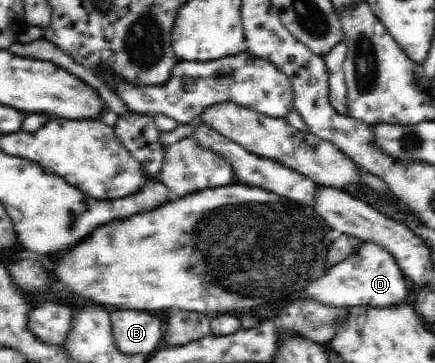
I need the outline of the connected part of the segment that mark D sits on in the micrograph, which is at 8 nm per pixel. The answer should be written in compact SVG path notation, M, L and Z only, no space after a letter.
M364 241L352 256L332 265L324 276L309 284L308 298L330 307L394 307L411 300L410 281L390 255L378 243Z

